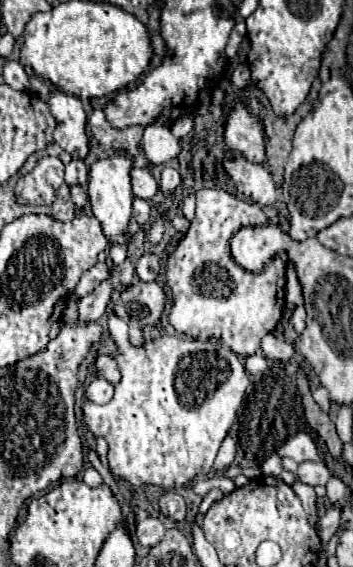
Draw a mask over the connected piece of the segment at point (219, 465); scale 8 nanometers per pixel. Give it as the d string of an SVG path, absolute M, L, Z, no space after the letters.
M227 436L227 438L223 440L223 444L221 444L221 448L219 448L219 454L217 454L217 458L215 458L213 470L223 472L223 470L233 462L233 458L235 458L235 450L237 450L237 446L235 446L233 438Z

